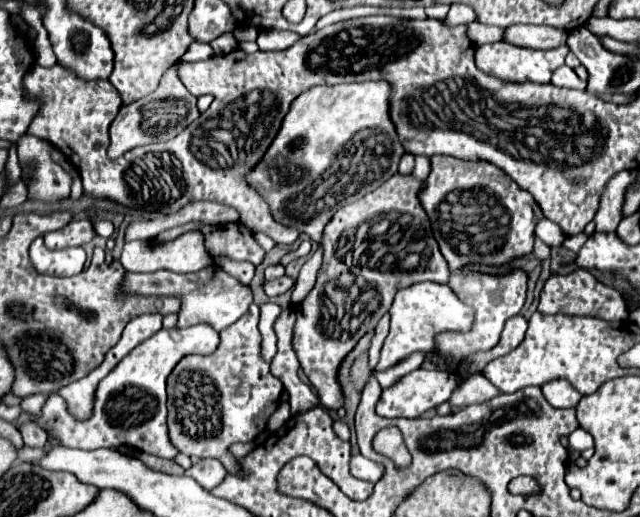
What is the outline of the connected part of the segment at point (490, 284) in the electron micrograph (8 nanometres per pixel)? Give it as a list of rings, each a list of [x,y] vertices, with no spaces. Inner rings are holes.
[[[520,269],[510,271],[508,275],[496,277],[496,275],[480,275],[480,273],[462,273],[456,271],[450,277],[450,287],[454,289],[454,293],[468,303],[470,307],[476,309],[476,319],[474,319],[474,327],[468,333],[442,333],[438,335],[438,347],[436,351],[444,357],[452,357],[454,361],[462,361],[466,359],[470,353],[476,351],[488,351],[492,349],[498,339],[500,333],[504,329],[504,323],[518,315],[520,309],[524,307],[524,299],[526,299],[526,273]]]

